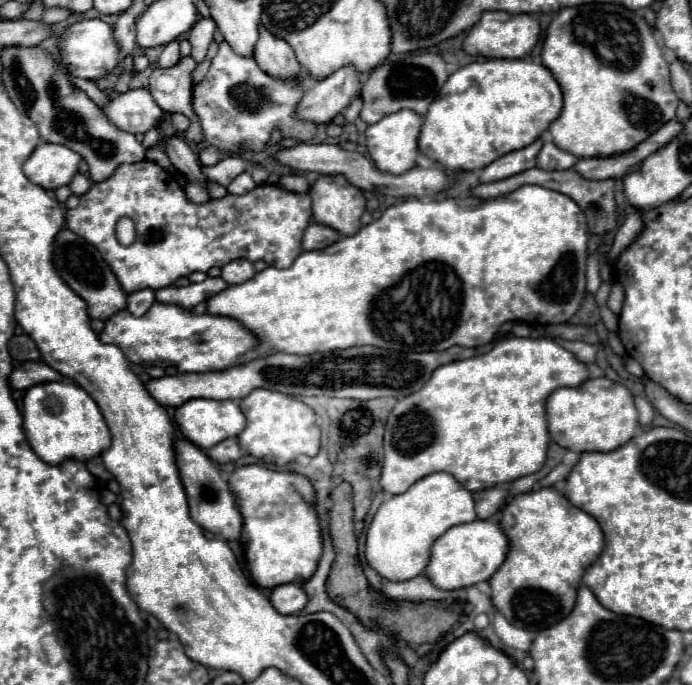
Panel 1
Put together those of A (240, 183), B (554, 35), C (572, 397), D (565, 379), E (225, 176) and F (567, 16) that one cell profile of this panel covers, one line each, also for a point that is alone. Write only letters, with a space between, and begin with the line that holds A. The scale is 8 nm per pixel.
A
B F
C
D
E

